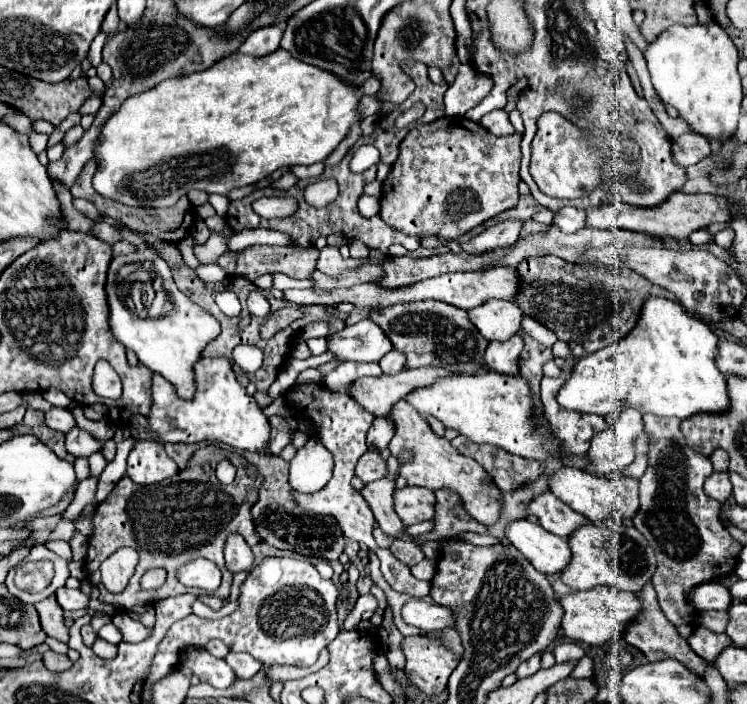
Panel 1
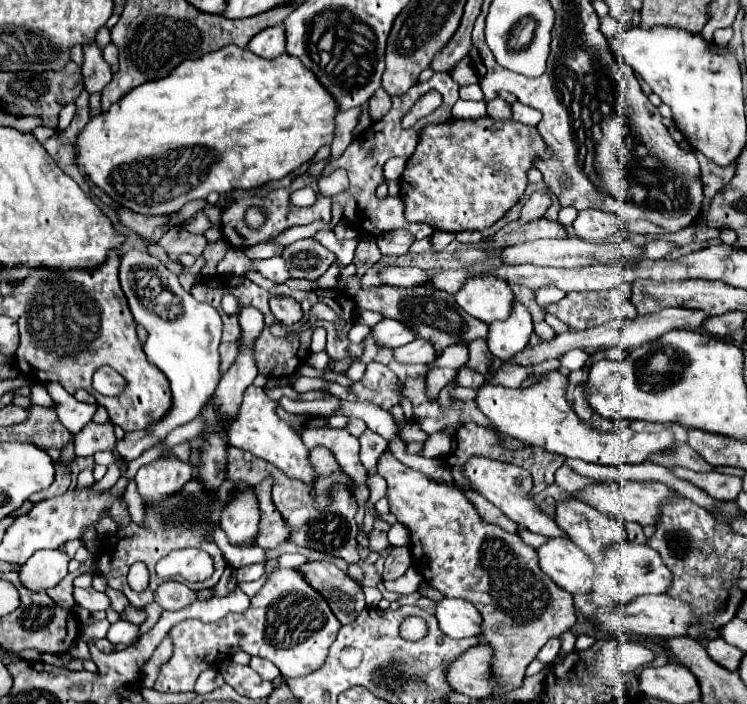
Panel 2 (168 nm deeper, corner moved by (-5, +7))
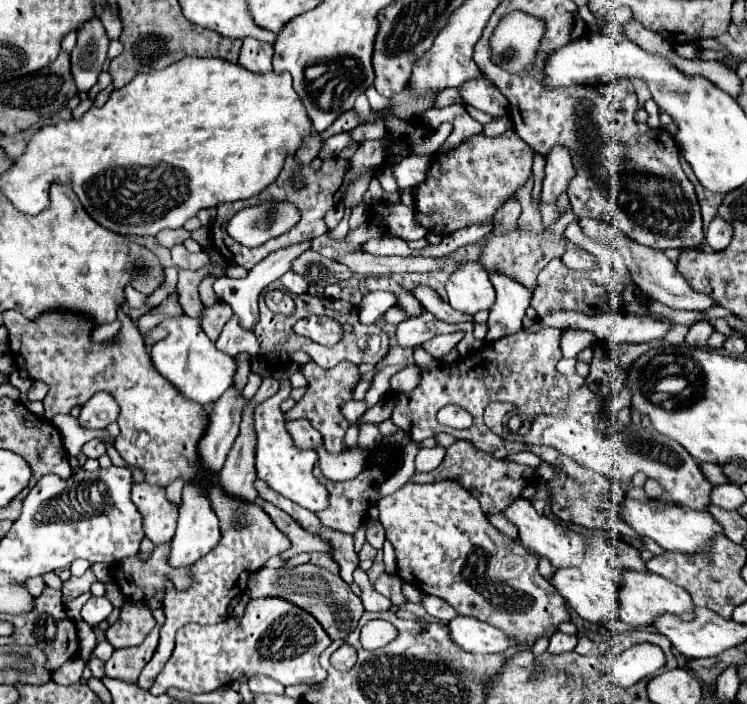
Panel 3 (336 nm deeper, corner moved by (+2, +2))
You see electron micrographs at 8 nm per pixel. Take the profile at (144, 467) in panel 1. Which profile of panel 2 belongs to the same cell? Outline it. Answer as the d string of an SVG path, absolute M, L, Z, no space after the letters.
M159 457L157 461L141 467L135 475L137 491L147 505L159 505L171 495L179 493L193 477L193 467L177 457Z

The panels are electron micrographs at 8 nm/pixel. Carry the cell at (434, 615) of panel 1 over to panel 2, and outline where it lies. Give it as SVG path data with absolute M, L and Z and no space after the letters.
M443 599L437 605L437 621L443 633L453 639L463 637L479 637L483 633L483 617L475 605L463 599Z

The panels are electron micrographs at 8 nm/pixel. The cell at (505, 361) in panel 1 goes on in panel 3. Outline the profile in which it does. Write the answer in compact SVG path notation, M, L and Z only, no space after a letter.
M492 272L490 282L496 290L496 302L490 310L488 318L488 334L484 338L486 344L492 344L508 334L516 334L522 330L522 318L526 316L526 308L530 306L532 294L524 290L522 284L512 278Z

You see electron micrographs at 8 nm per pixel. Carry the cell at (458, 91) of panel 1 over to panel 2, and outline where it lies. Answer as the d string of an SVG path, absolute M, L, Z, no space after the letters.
M467 85L467 87L461 87L461 99L483 101L483 91L481 91L479 85Z

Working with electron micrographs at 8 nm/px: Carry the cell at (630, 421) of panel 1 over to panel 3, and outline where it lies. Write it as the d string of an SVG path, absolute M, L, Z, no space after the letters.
M702 462L702 464L700 464L700 470L702 470L702 474L708 478L708 482L712 482L712 486L722 484L722 482L728 482L728 478L722 474L722 468L720 468L718 464Z

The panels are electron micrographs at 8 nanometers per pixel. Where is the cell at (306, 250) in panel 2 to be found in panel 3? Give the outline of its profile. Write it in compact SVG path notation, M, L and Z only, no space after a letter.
M306 250L304 254L300 254L300 258L296 258L296 262L292 262L290 270L304 276L308 284L318 284L318 286L342 282L352 276L348 266L344 266L336 260L324 258L312 250Z

